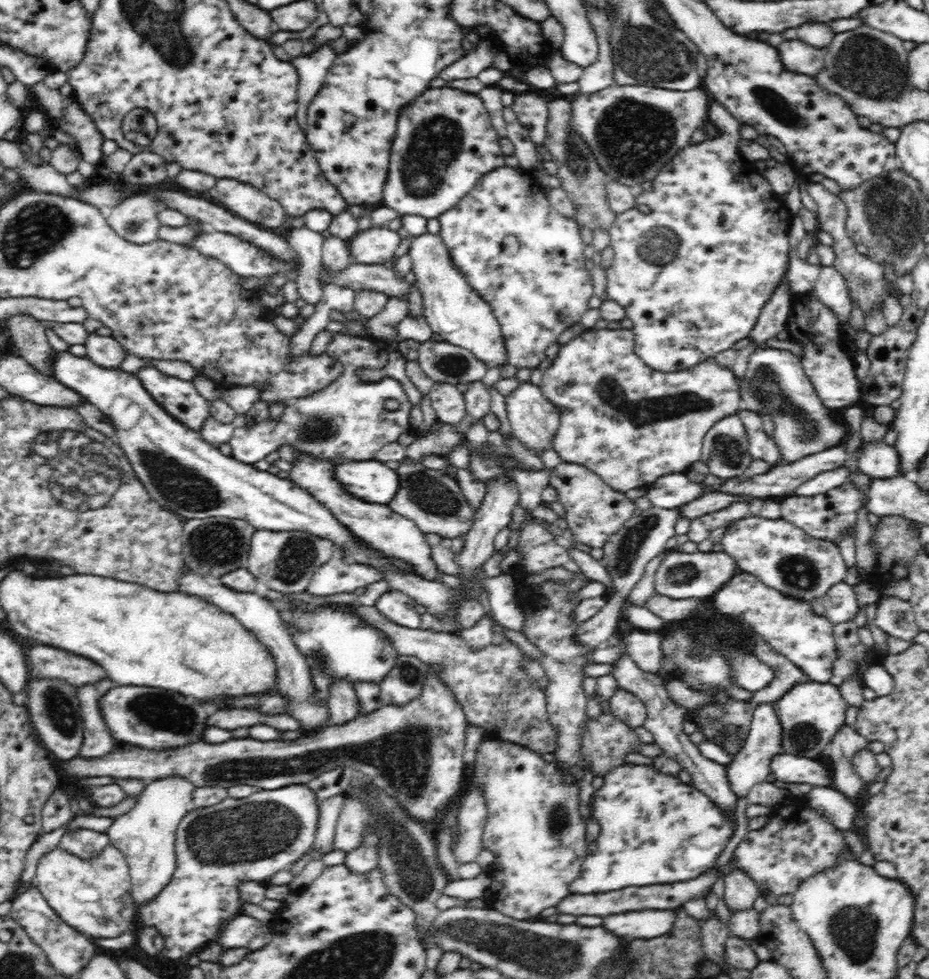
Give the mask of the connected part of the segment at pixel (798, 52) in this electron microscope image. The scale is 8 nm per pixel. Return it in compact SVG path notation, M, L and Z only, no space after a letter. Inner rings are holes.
M798 40L784 41L777 47L781 63L786 70L814 76L822 70L826 49L816 49Z

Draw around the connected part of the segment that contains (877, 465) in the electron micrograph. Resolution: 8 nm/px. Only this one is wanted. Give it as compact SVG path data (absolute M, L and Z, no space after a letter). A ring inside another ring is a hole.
M880 440L862 443L857 457L857 467L871 478L890 478L901 474L895 445L888 445Z

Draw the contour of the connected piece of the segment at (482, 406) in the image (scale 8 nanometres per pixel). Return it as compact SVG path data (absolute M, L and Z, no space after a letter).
M482 381L469 383L468 389L463 392L465 400L466 414L457 424L456 430L464 434L468 427L476 421L490 413L490 391L486 389L486 385Z

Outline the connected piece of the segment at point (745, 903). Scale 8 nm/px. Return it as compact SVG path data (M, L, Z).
M732 869L725 876L724 900L731 911L753 908L754 900L759 896L758 885L744 871Z

